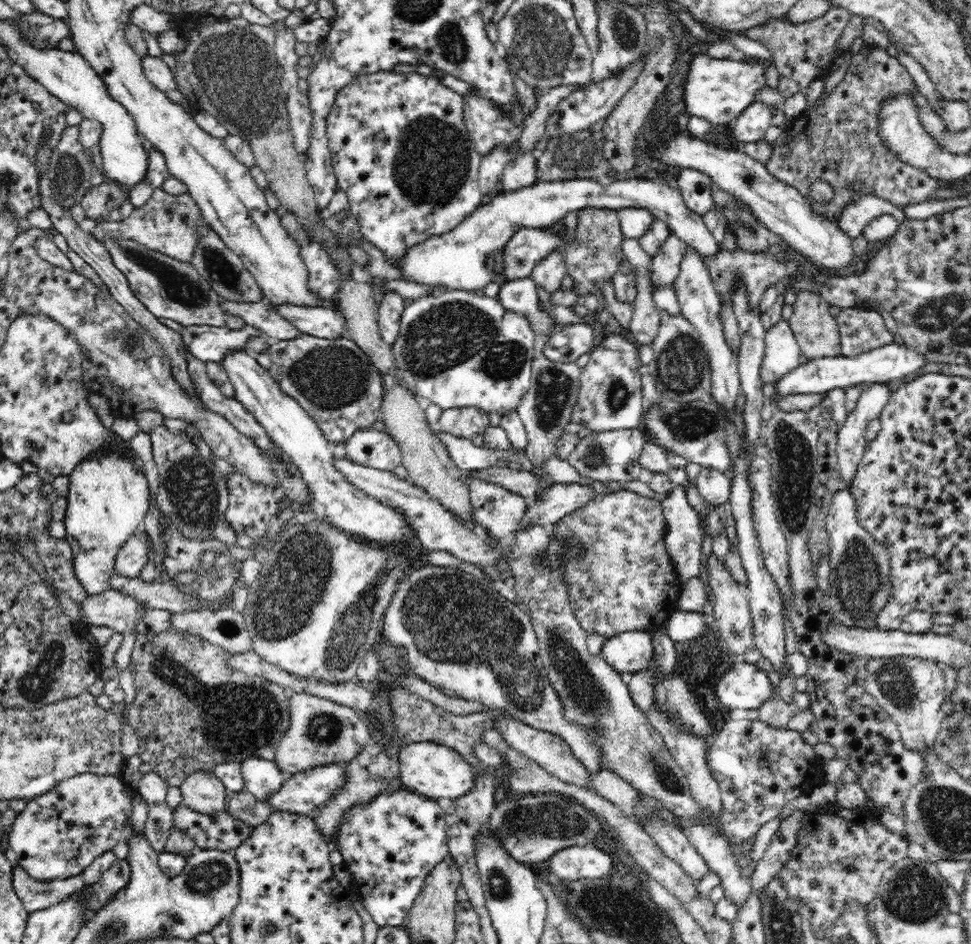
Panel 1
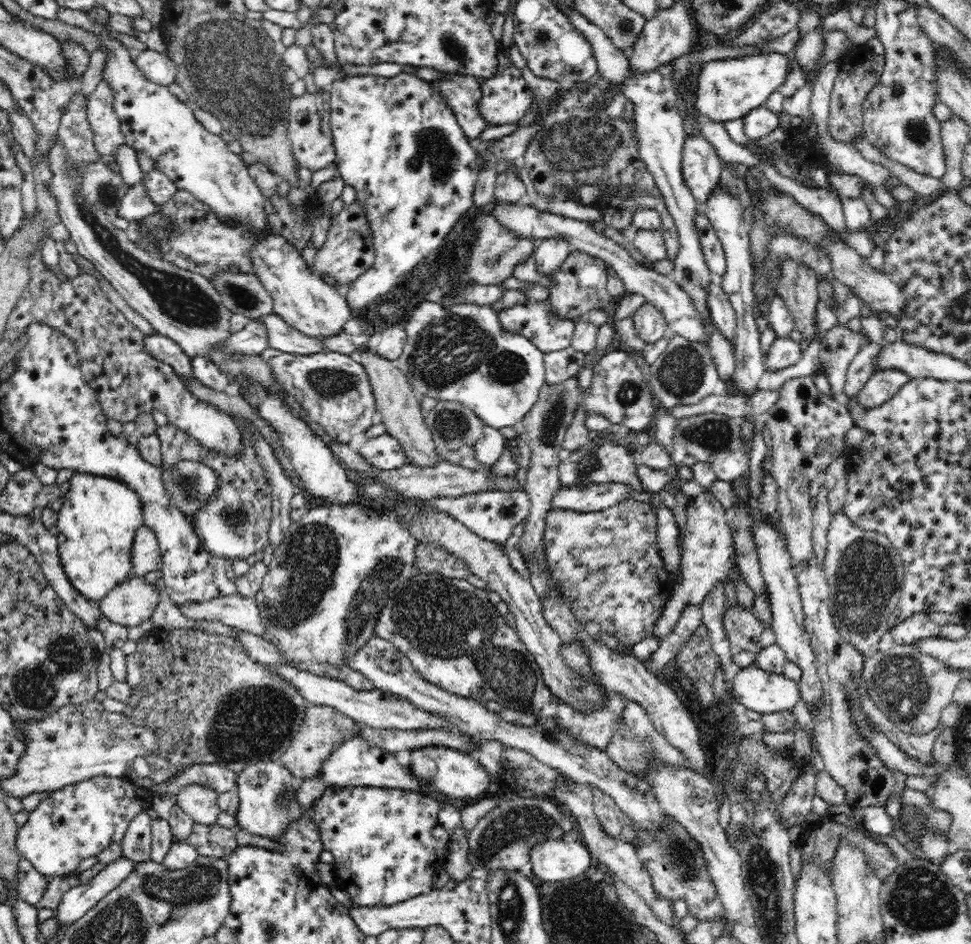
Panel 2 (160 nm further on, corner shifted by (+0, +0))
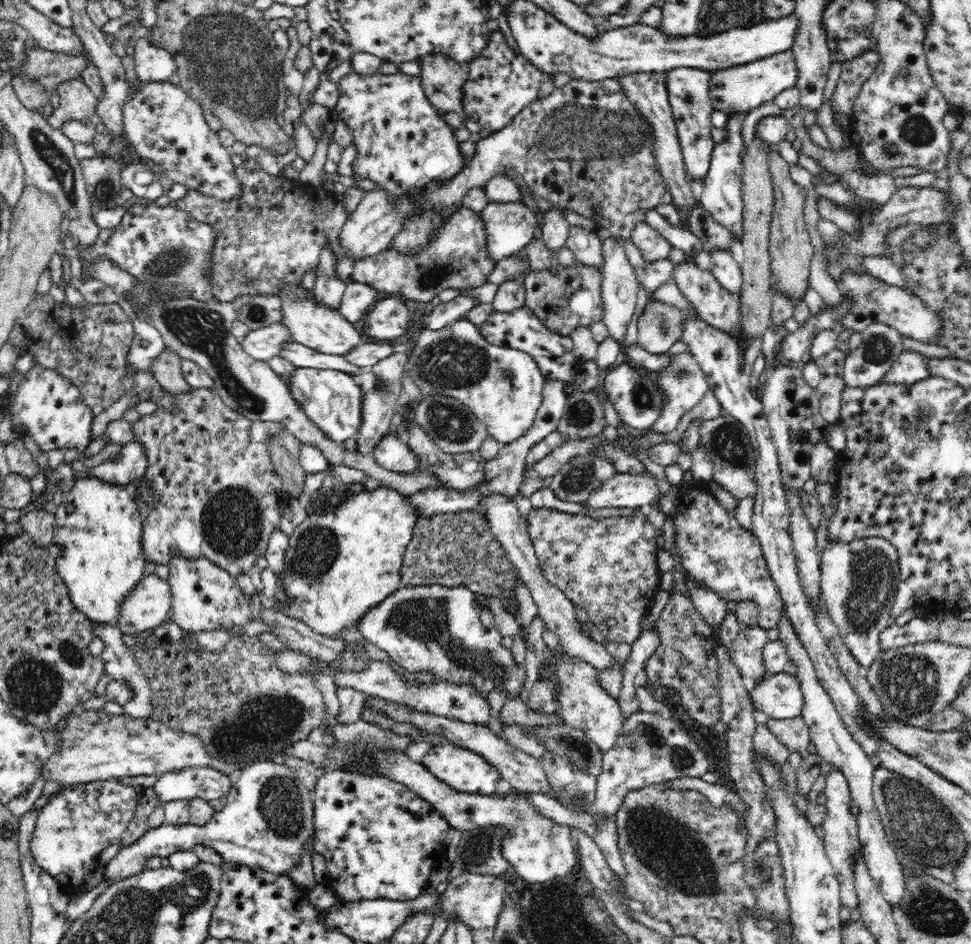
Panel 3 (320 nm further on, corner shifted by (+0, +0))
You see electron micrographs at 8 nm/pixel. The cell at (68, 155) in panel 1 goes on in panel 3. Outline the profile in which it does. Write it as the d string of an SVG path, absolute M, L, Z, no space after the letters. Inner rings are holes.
M73 77L61 83L56 89L60 97L60 106L46 118L52 128L60 128L66 120L79 120L101 127L101 118L96 112L98 100L81 77Z

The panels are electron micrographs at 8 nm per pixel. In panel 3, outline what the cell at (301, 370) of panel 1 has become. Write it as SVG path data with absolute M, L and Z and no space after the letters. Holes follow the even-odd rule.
M297 368L291 376L291 393L305 410L308 419L329 439L344 443L355 439L361 428L362 389L348 373L332 369Z

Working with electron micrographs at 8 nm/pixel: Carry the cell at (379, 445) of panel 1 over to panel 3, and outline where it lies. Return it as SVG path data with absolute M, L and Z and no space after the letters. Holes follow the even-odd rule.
M394 433L386 435L374 448L375 462L385 470L396 473L418 473L422 470L419 460Z

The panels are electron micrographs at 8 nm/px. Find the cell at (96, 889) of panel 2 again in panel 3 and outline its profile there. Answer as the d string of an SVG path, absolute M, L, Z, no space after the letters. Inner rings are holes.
M258 760L240 771L236 782L227 794L227 802L221 811L214 812L212 818L202 825L192 823L172 825L163 824L156 828L149 828L148 832L132 844L125 845L118 854L107 864L105 878L118 881L128 878L132 874L142 872L146 868L146 861L152 856L169 857L178 851L191 851L193 846L204 845L210 847L220 855L221 865L234 863L248 865L250 868L260 868L274 875L287 875L300 864L304 858L305 844L311 842L315 836L314 807L312 791L306 788L296 774L284 762L272 760Z

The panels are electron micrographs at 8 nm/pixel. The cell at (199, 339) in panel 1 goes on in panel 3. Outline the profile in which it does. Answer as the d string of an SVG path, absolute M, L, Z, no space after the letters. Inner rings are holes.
M283 323L271 324L266 328L259 328L239 340L242 348L252 357L269 362L275 356L281 356L283 346L294 342L289 328Z

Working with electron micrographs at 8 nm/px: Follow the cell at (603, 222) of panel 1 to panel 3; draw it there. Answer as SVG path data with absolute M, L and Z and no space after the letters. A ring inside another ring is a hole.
M580 262L557 271L531 272L525 275L524 307L528 307L544 327L560 336L570 337L578 327L590 327L603 320L599 268Z

